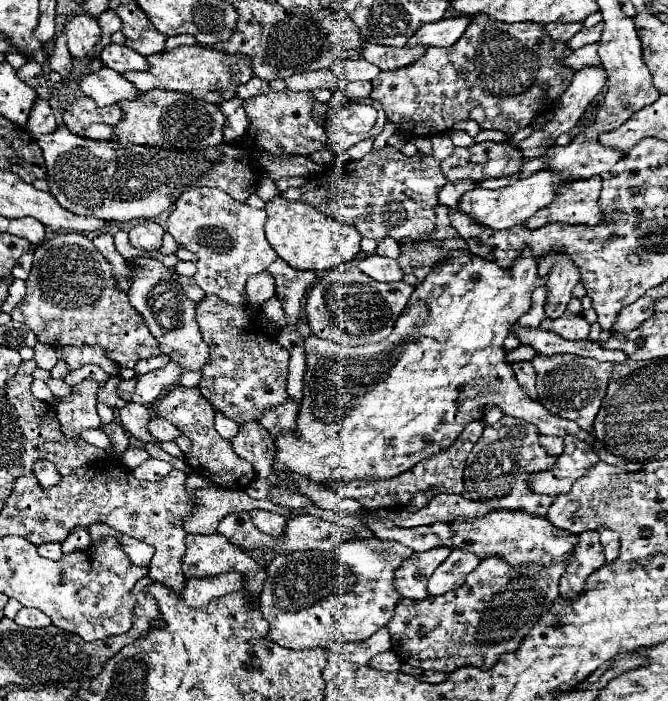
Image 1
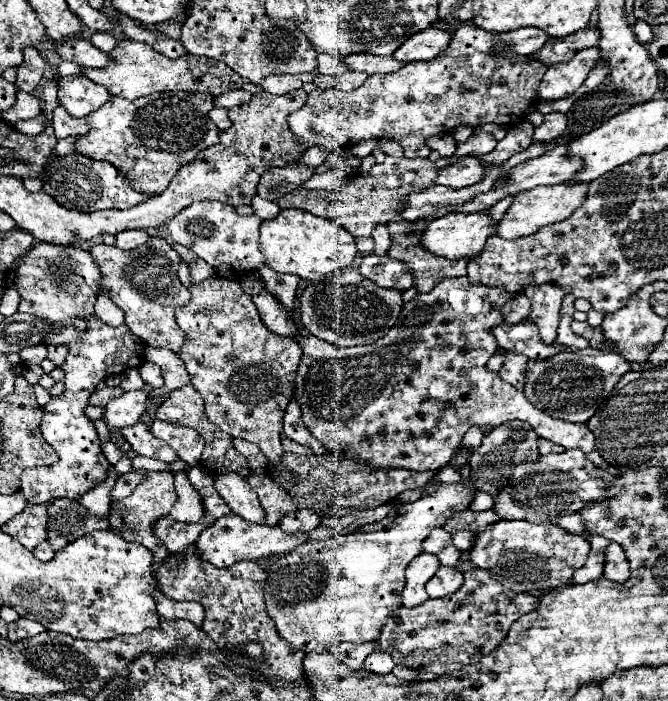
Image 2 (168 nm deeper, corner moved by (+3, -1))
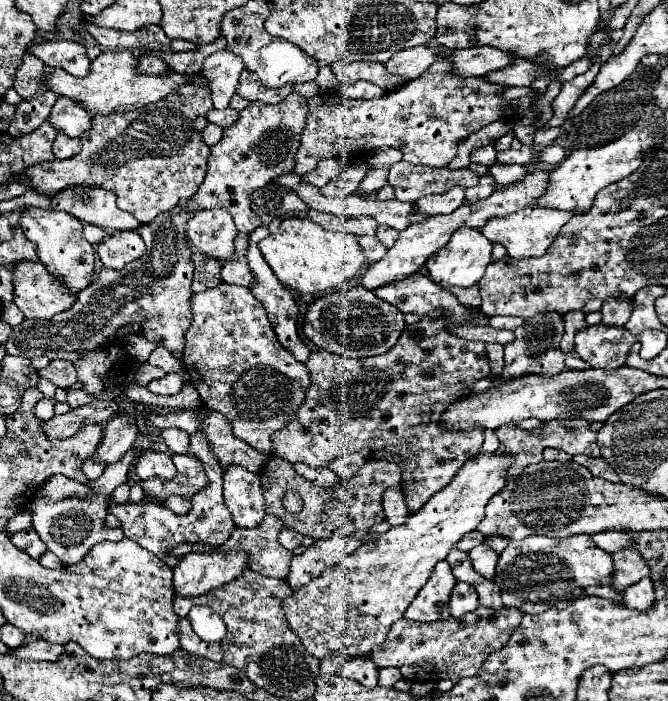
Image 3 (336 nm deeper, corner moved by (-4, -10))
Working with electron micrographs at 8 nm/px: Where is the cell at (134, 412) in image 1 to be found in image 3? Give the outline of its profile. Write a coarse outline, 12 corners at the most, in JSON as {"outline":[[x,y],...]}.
{"outline":[[143,450],[135,468],[141,480],[151,476],[171,480],[171,456]]}

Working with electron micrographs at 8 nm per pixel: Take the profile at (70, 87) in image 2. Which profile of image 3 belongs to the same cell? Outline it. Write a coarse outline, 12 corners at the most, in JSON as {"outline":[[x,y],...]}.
{"outline":[[67,96],[51,108],[57,130],[75,138],[91,128],[93,116]]}

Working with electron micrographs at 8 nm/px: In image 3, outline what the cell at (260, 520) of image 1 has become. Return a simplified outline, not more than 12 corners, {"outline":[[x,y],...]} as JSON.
{"outline":[[231,466],[223,496],[233,522],[255,528],[265,516],[259,476]]}

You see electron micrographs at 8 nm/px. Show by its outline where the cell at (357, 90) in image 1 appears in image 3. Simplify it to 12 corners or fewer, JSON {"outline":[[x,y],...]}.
{"outline":[[357,80],[345,94],[349,98],[377,98],[385,90]]}

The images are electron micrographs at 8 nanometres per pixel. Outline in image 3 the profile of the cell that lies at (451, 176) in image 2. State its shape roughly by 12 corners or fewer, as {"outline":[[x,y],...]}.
{"outline":[[453,186],[443,194],[431,194],[417,202],[417,216],[449,214],[465,202],[465,188]]}

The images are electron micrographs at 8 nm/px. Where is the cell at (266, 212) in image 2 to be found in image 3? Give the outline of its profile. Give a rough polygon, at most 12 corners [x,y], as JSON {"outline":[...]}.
{"outline":[[269,226],[249,236],[247,262],[253,296],[265,306],[283,348],[299,362],[309,348],[297,334],[297,304],[263,260],[257,242]]}

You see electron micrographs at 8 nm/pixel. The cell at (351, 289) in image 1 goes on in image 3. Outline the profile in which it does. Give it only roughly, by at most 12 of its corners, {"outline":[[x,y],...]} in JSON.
{"outline":[[363,286],[321,296],[303,332],[349,358],[385,354],[403,312]]}

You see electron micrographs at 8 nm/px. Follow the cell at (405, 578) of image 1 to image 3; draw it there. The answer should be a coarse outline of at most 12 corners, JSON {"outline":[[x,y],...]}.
{"outline":[[443,560],[409,604],[405,618],[449,618],[449,594],[457,584]]}

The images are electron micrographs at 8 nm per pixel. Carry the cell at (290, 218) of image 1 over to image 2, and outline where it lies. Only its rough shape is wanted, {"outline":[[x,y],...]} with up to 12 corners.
{"outline":[[284,209],[260,225],[264,263],[314,281],[352,265],[336,221]]}

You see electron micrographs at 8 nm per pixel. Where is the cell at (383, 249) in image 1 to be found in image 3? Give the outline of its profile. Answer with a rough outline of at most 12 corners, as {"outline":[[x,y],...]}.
{"outline":[[381,226],[377,228],[377,238],[387,250],[395,244],[399,232]]}

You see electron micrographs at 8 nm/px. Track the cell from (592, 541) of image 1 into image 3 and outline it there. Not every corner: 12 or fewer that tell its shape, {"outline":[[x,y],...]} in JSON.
{"outline":[[613,552],[611,588],[623,590],[649,578],[649,566],[639,552]]}

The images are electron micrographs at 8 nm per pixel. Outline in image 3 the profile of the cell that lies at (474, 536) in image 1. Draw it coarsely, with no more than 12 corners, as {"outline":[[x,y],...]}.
{"outline":[[587,534],[509,540],[495,584],[527,614],[623,602]]}

